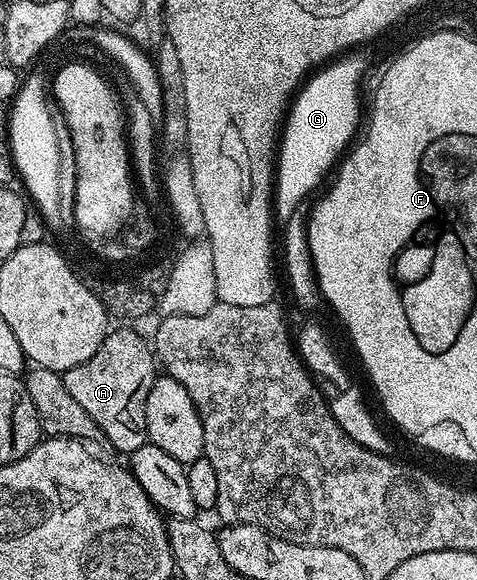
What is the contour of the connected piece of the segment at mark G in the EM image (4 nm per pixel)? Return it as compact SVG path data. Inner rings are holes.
M357 56L345 58L319 69L301 87L287 113L279 143L274 185L274 214L281 221L285 222L292 216L292 212L321 182L322 176L333 169L336 158L340 158L347 149L346 144L356 128L360 80L367 68Z

